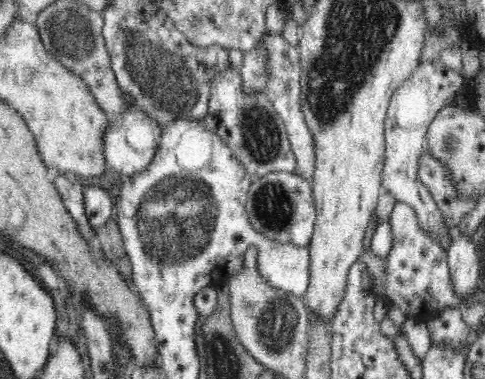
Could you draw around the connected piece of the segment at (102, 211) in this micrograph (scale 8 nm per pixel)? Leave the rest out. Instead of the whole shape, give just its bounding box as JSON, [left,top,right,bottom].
[84,182,114,229]

